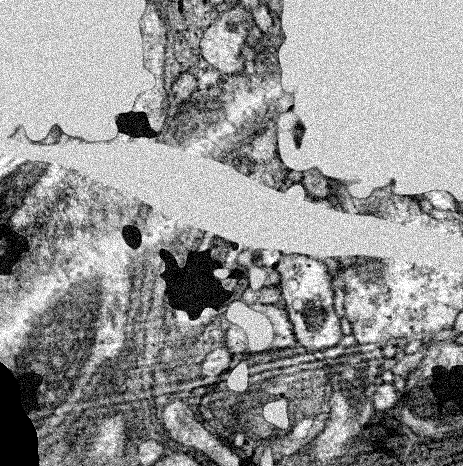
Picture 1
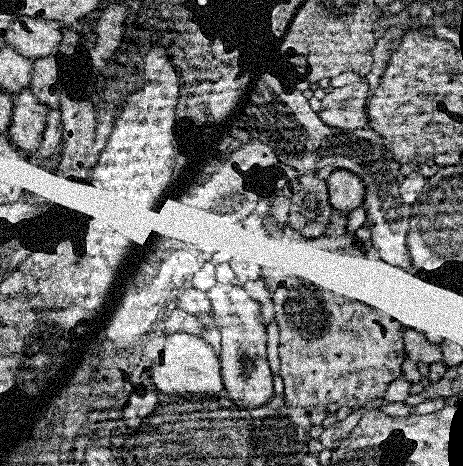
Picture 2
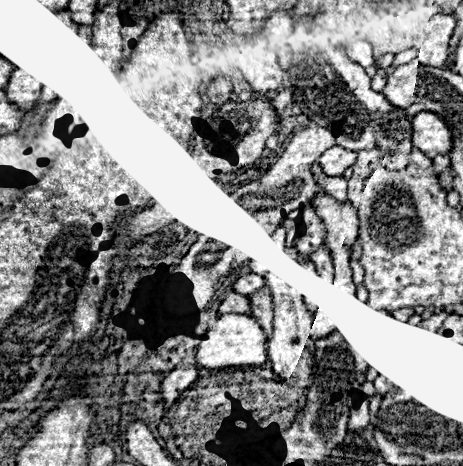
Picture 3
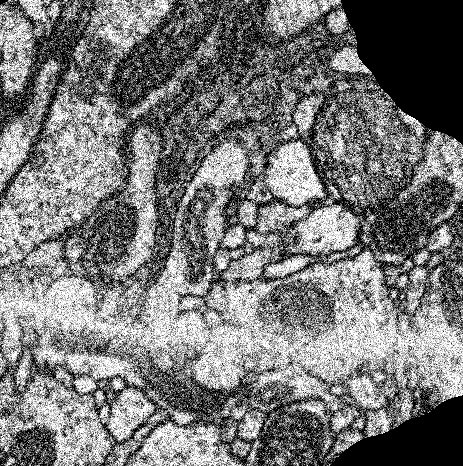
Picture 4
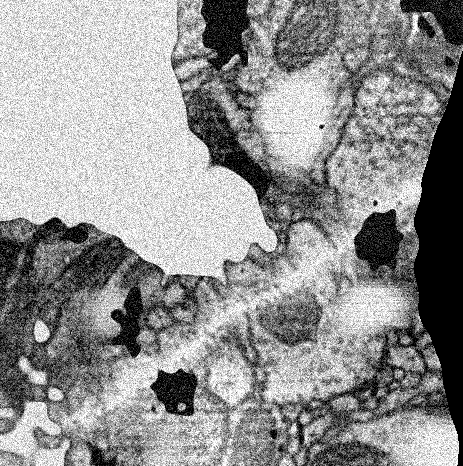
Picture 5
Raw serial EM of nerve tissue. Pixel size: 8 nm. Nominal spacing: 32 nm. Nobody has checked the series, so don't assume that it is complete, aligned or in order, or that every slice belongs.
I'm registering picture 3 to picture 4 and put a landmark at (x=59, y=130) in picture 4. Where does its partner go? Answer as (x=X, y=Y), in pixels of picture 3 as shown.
(x=80, y=159)

